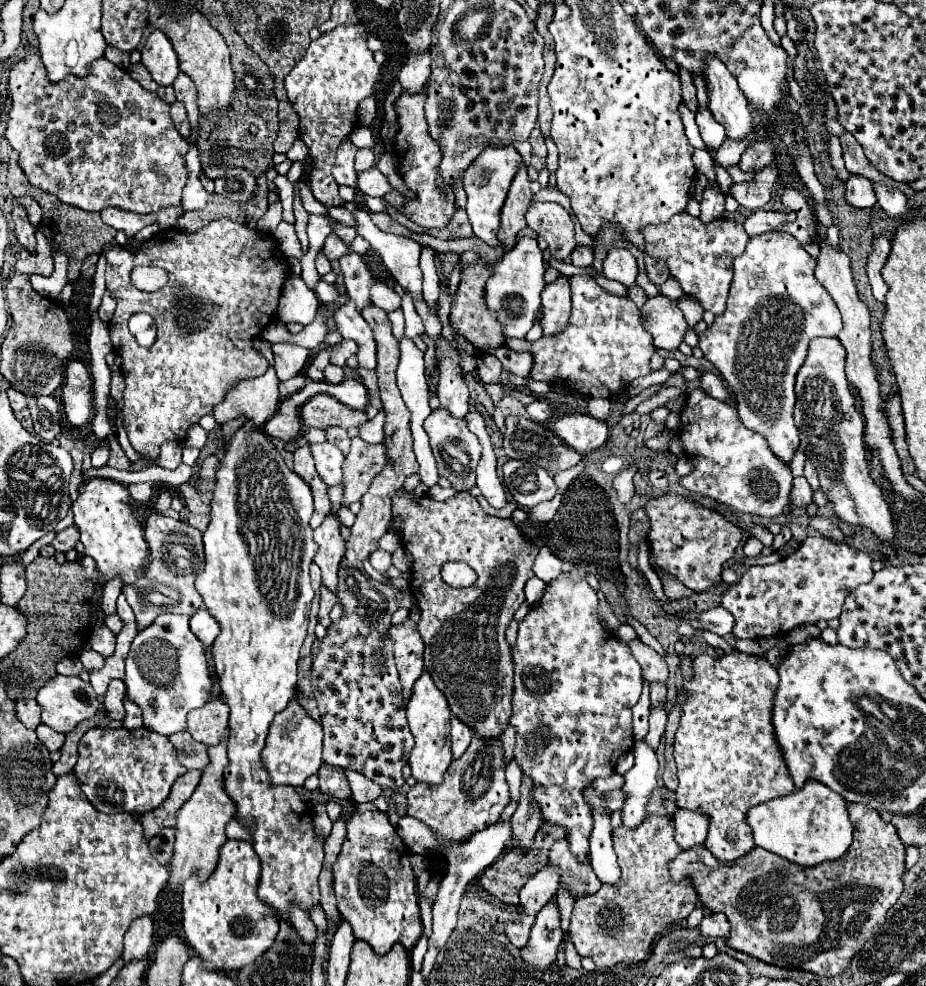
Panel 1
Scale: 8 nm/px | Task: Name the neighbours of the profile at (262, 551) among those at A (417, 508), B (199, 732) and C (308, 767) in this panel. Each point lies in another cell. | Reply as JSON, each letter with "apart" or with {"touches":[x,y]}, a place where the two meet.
{"A":"apart","B":{"touches":[228,715]},"C":{"touches":[264,747]}}

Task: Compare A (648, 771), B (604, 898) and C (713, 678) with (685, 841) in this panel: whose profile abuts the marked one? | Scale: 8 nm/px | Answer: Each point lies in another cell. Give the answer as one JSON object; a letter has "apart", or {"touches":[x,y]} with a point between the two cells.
{"A":"apart","B":{"touches":[673,834]},"C":{"touches":[700,814]}}

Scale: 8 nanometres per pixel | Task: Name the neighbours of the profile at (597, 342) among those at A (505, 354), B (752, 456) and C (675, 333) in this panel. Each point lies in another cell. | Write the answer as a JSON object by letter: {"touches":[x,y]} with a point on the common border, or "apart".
{"A":{"touches":[523,350]},"B":"apart","C":{"touches":[646,331]}}

